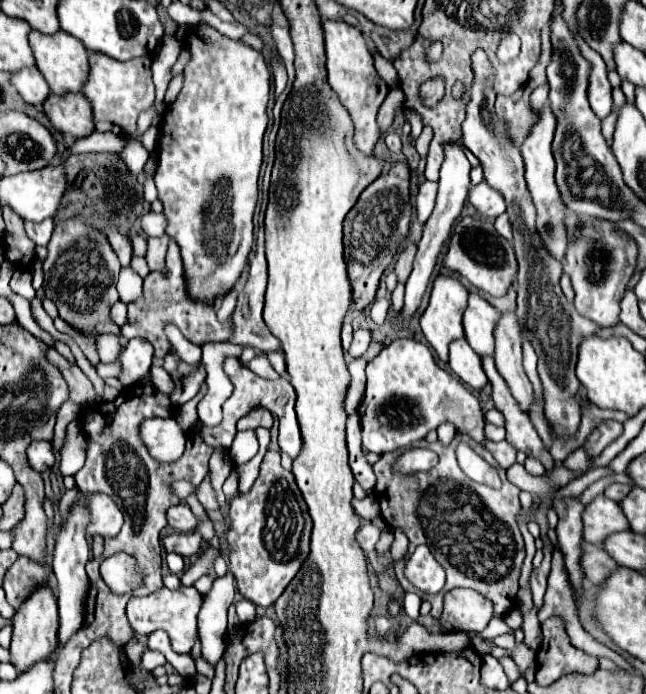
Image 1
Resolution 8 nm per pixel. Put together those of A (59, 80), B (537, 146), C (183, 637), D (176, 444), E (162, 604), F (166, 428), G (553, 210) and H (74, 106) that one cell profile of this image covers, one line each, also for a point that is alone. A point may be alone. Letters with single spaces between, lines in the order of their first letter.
A
B G
C E
D F
H

